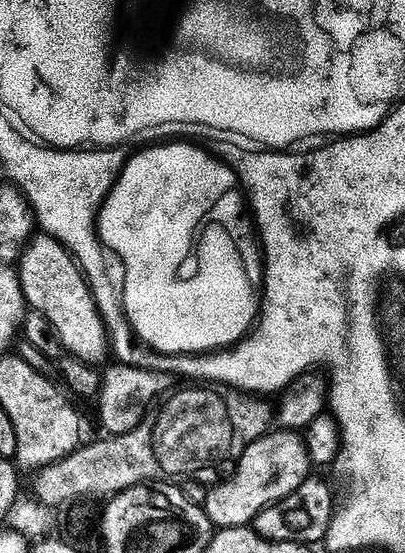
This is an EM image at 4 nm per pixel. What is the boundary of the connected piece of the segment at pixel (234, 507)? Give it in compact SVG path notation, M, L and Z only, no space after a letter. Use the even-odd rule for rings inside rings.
M282 430L272 431L253 442L234 466L235 477L212 487L207 494L205 511L212 525L219 530L250 525L264 510L297 491L313 471L304 437Z

